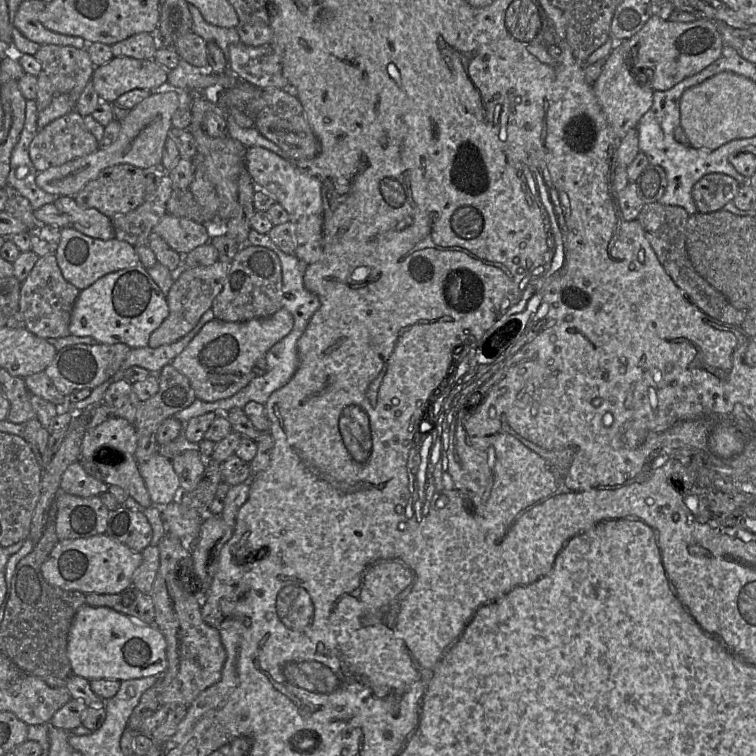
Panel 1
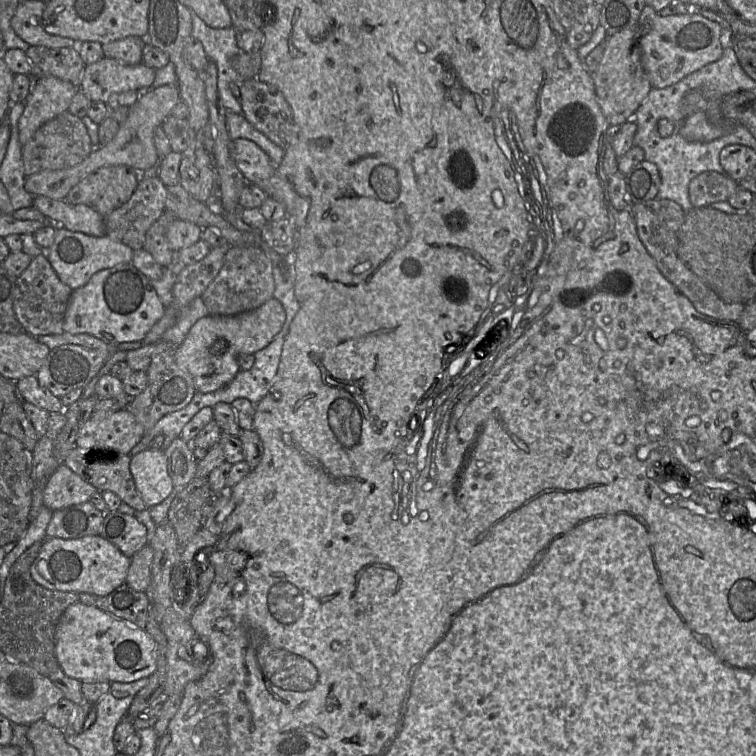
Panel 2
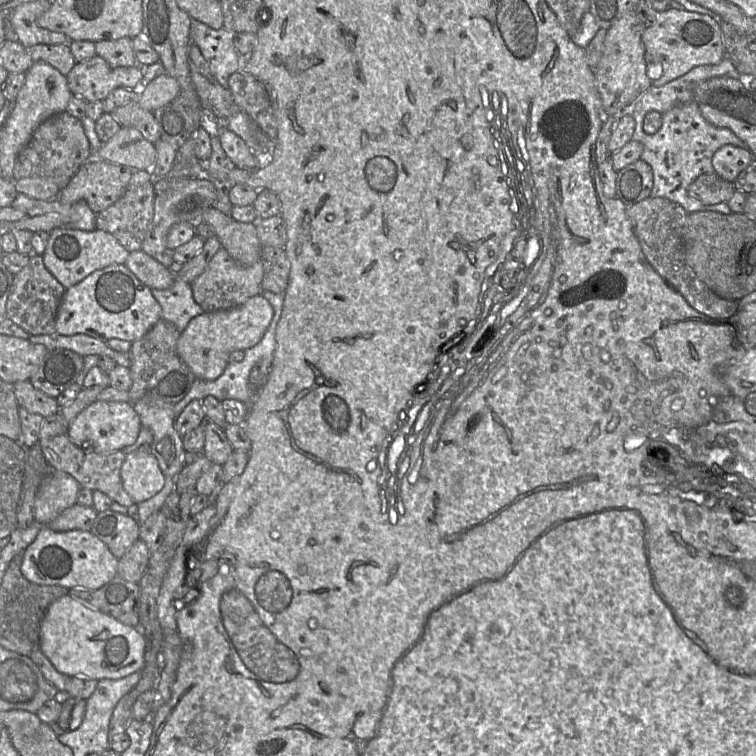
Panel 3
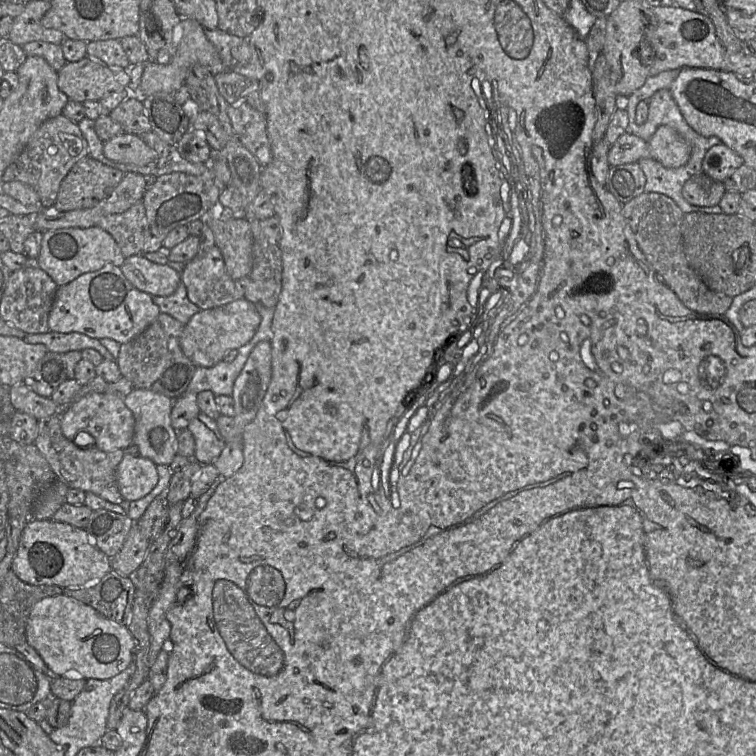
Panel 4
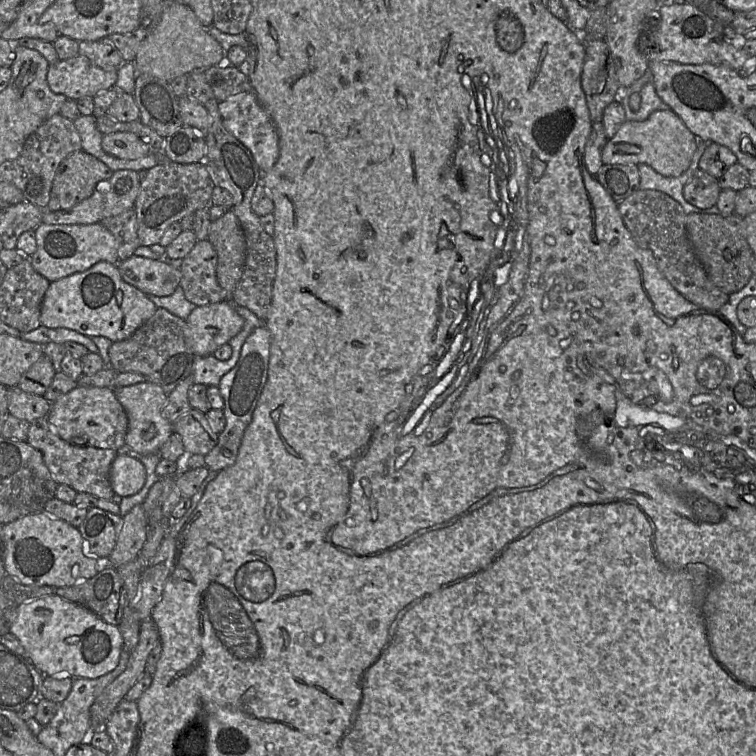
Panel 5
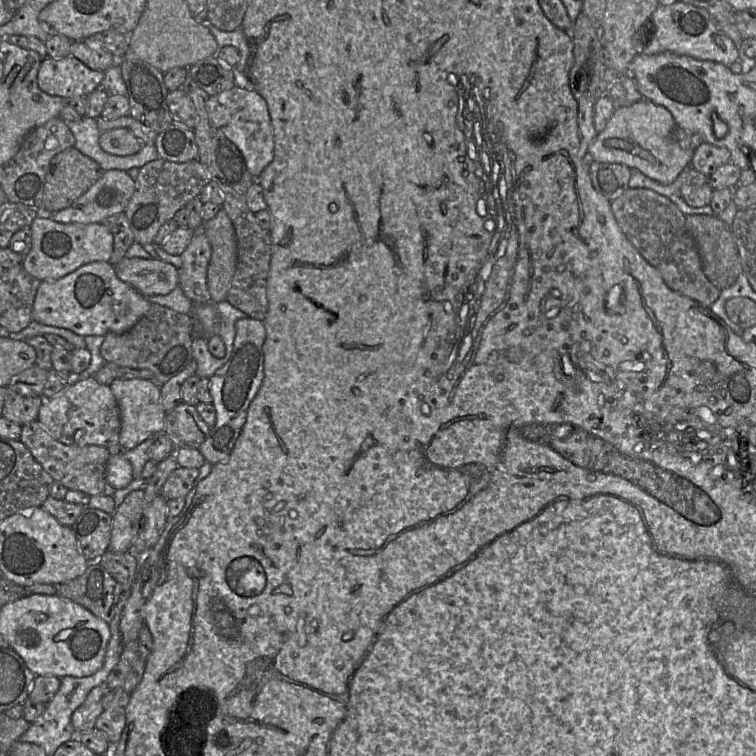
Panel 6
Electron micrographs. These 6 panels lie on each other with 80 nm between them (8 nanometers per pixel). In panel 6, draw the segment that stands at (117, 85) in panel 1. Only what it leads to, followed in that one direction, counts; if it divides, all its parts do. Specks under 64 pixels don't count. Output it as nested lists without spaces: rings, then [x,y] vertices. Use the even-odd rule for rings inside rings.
[[[72,55],[63,58],[53,59],[43,58],[37,74],[37,83],[39,88],[52,96],[59,96],[69,99],[79,96],[88,96],[101,87],[104,79],[104,72],[96,71]]]

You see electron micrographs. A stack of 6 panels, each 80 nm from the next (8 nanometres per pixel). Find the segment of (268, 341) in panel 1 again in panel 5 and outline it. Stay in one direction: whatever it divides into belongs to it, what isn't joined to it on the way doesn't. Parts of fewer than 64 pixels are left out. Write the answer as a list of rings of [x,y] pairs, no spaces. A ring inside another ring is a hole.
[[[230,300],[197,306],[186,321],[186,344],[195,356],[213,355],[220,346],[229,344],[245,323]]]

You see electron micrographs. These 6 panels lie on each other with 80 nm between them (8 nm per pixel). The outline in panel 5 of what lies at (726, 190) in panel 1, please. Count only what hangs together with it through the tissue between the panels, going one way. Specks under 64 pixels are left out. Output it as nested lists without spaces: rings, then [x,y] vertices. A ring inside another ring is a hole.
[[[697,170],[683,188],[685,200],[691,205],[708,209],[716,205],[721,192],[718,179]]]

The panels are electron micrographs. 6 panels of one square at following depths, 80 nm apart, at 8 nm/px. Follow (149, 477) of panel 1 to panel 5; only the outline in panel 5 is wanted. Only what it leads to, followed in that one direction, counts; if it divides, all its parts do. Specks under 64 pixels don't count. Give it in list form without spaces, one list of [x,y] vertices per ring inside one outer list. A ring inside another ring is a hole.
[[[118,455],[112,463],[111,486],[119,497],[138,493],[146,483],[146,469],[143,463],[129,455]]]

